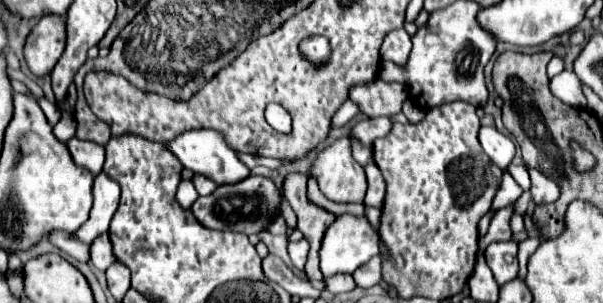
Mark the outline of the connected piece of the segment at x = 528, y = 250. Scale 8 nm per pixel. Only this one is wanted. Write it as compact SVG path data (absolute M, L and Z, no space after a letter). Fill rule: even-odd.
M529 237L518 244L517 260L519 265L517 277L524 280L527 274L527 263L530 257L539 247L541 241L538 237Z

